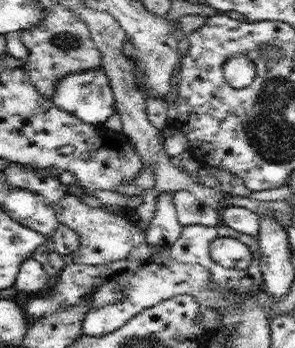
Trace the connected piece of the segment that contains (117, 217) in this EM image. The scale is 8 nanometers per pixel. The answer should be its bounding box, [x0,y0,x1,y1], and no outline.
[53,193,146,265]

